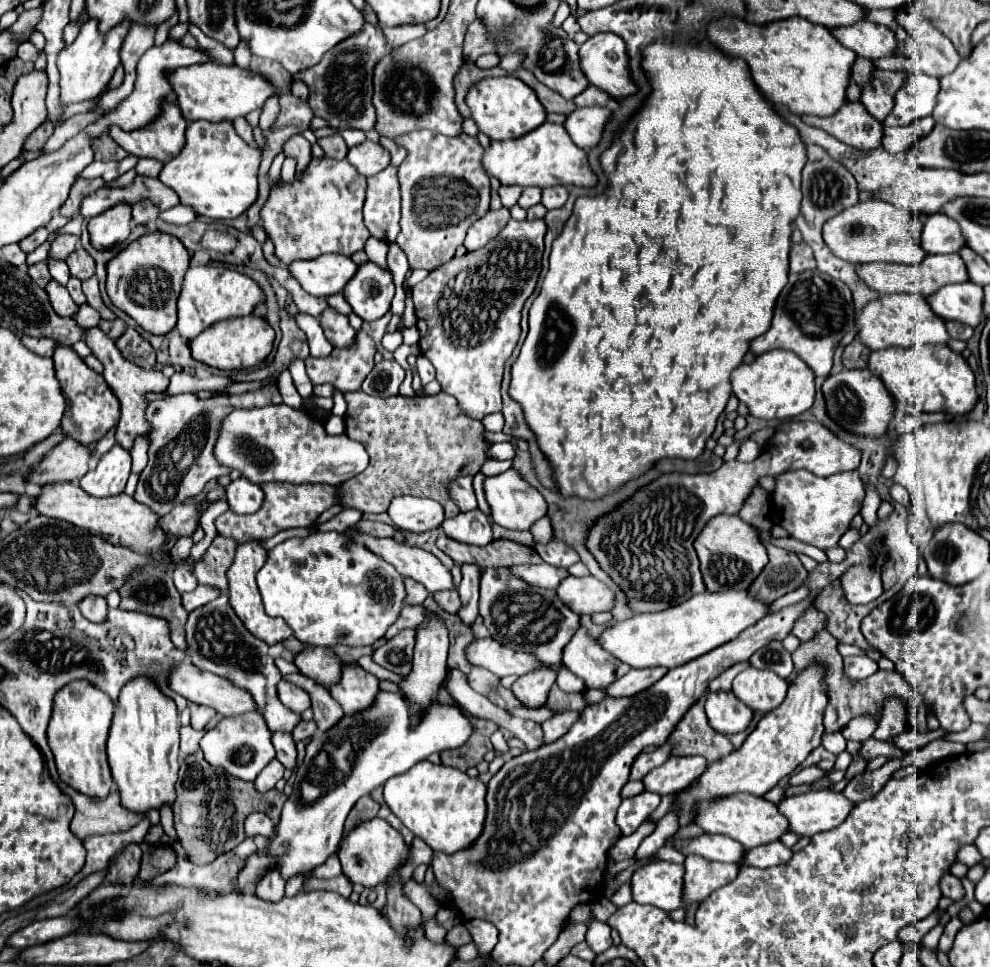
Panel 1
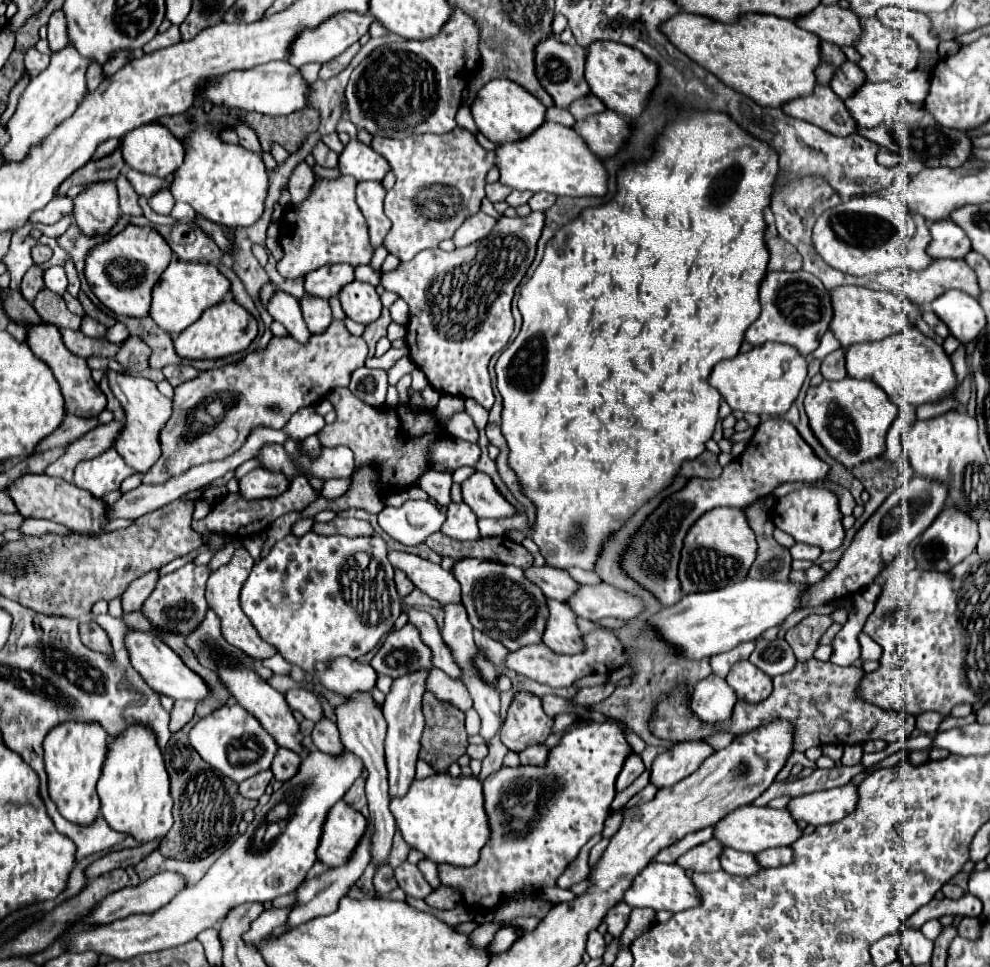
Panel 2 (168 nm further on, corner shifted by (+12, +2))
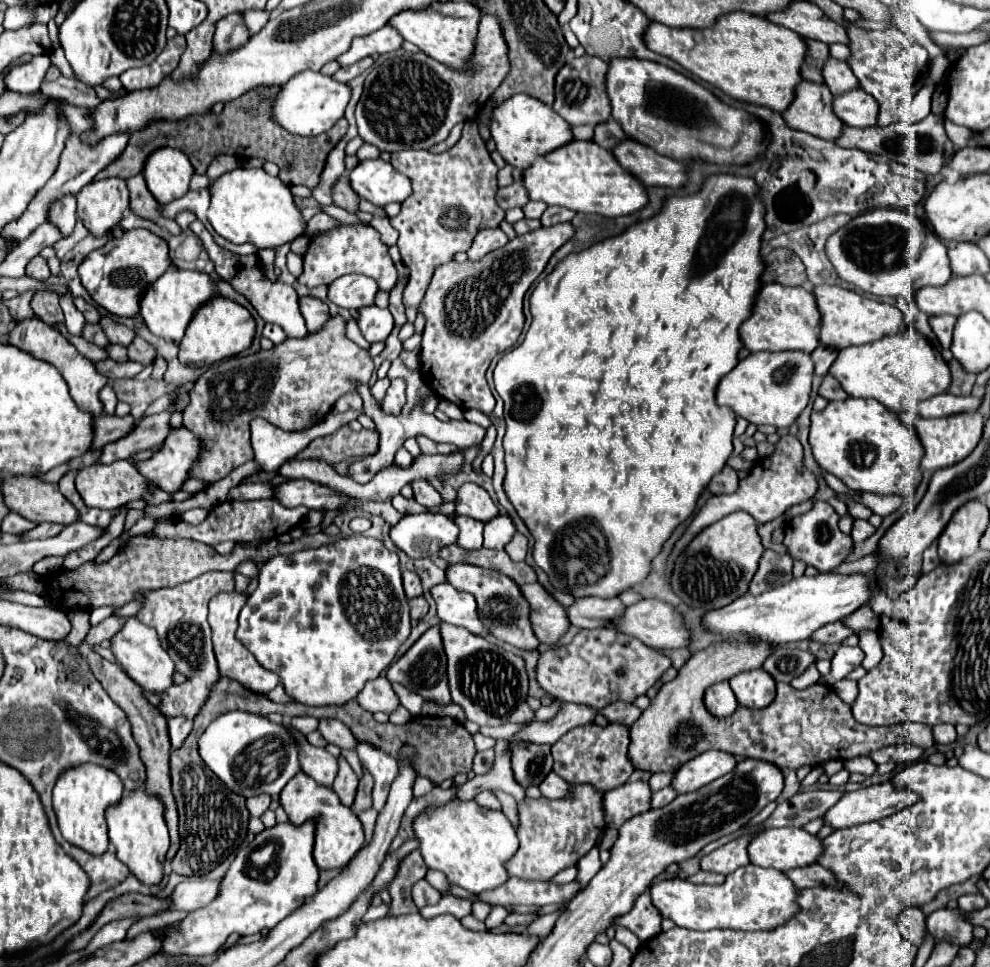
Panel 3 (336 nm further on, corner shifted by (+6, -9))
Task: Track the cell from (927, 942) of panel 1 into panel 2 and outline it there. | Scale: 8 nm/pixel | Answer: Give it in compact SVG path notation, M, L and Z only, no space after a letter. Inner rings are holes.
M931 919L931 921L927 921L927 923L921 927L921 933L923 933L927 939L935 941L935 937L939 937L941 929L943 929L943 925L939 923L939 919Z

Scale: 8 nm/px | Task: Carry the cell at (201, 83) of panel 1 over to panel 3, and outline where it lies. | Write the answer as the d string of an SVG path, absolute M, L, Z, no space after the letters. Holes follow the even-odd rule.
M301 72L301 74L295 74L291 80L287 80L285 84L281 84L271 104L271 116L283 130L291 134L317 136L329 130L343 116L349 96L351 96L351 90L347 84L341 84L331 76L323 76L319 72Z

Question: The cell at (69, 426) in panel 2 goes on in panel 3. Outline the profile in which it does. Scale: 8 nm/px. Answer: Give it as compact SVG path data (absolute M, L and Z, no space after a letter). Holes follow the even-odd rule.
M103 414L99 418L93 420L93 444L91 450L99 450L103 448L107 442L113 442L117 438L121 438L123 434L127 434L133 428L135 420L131 416L119 418L119 416L109 416Z

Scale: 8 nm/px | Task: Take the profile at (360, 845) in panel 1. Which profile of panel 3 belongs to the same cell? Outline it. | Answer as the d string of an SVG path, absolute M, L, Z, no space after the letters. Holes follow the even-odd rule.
M297 772L297 776L293 776L291 782L281 790L281 806L285 808L287 816L295 820L295 824L305 822L307 818L317 818L313 858L319 870L335 870L347 866L365 844L363 824L355 812L347 808L331 788L319 786L311 776L305 776L303 772Z

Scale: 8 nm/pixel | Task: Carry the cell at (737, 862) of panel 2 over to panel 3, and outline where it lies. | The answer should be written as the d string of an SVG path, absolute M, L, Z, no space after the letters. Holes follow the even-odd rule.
M747 864L743 868L737 868L733 874L727 876L727 880L721 886L699 886L693 882L687 882L683 878L665 878L649 888L653 906L661 912L663 918L671 918L677 926L691 928L691 930L711 930L711 928L735 928L735 930L771 930L785 920L789 920L797 912L795 894L797 888L793 882L773 868L761 868Z

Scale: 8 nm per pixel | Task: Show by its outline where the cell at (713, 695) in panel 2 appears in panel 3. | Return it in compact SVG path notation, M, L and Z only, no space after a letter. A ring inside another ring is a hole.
M717 682L705 690L705 708L711 716L729 718L735 714L739 702L729 688L729 682Z

